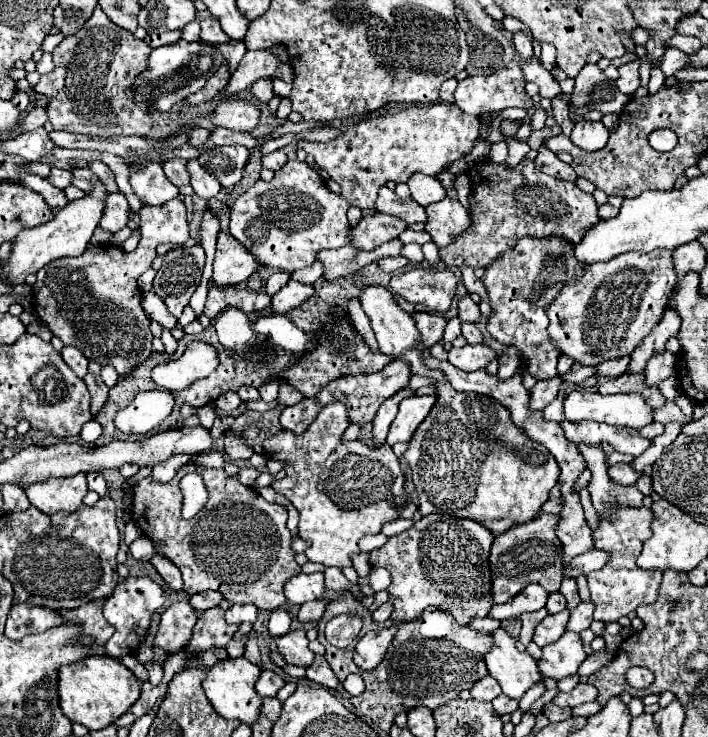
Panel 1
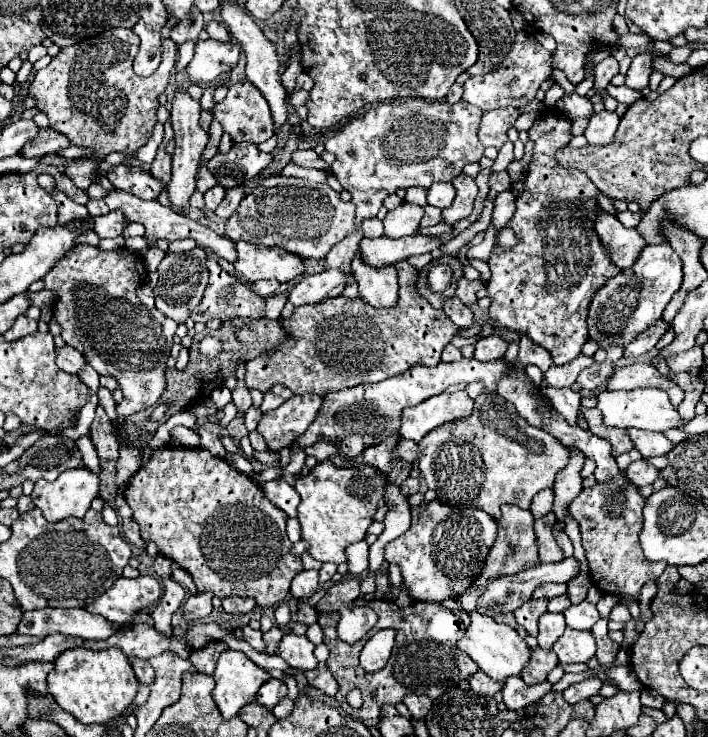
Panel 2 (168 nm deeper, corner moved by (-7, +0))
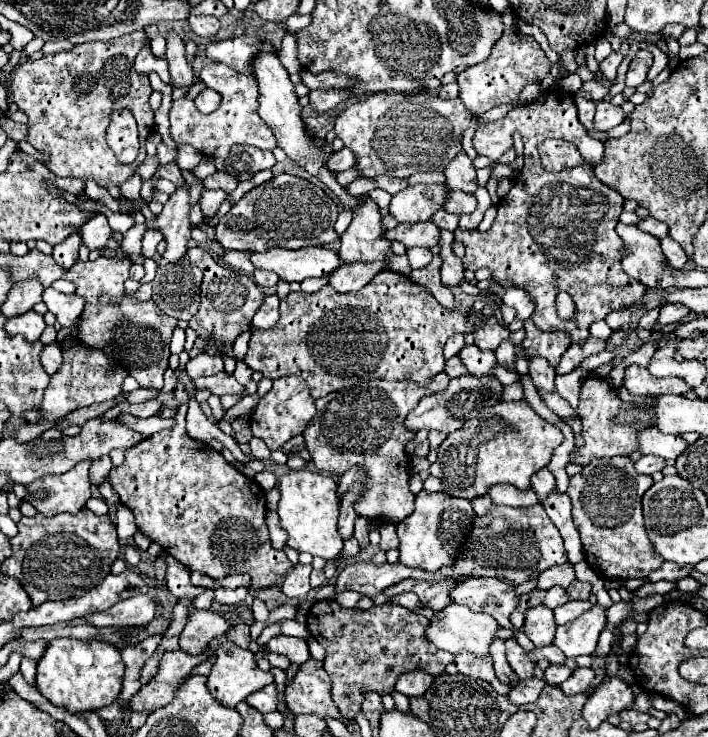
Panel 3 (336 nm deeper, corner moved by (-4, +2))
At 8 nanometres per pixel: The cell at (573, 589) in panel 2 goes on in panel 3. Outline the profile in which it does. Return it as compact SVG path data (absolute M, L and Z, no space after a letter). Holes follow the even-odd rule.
M575 580L567 588L567 594L569 594L569 600L589 600L589 596L591 596L591 582Z

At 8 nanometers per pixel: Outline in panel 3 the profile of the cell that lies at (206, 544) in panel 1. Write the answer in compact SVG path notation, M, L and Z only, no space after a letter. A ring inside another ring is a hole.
M183 384L175 388L177 398L177 426L171 430L163 430L139 442L125 452L123 464L111 468L109 482L113 490L119 494L121 502L131 508L137 518L139 530L157 542L169 556L179 560L189 570L203 572L211 578L225 578L233 572L245 572L251 576L251 588L261 590L273 586L279 578L293 568L285 552L279 552L271 546L269 530L265 524L265 490L251 478L243 476L237 468L225 462L225 458L209 448L203 442L189 438L185 432L185 414L189 396L183 390Z

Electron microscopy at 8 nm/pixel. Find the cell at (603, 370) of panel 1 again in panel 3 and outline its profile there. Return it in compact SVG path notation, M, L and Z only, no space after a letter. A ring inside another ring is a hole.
M665 304L665 306L661 306L661 316L657 320L657 330L665 328L667 324L673 324L673 322L685 318L689 312L691 310L685 304Z

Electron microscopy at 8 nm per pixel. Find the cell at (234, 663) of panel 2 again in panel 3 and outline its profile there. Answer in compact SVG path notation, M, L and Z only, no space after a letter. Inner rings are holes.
M225 640L219 648L217 648L217 660L213 664L213 670L207 678L207 688L209 692L227 708L235 708L239 702L243 702L249 694L265 688L267 684L273 682L273 674L271 672L263 672L257 666L255 654L249 648L241 648L229 640Z

